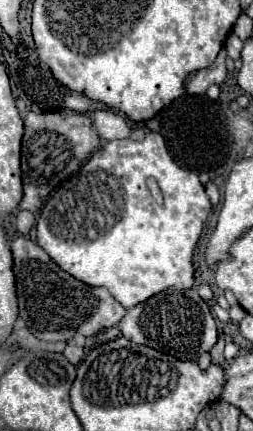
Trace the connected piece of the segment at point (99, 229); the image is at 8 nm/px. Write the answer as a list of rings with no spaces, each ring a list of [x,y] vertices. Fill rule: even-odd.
[[[149,133],[143,141],[109,141],[95,151],[93,157],[45,203],[37,219],[37,243],[59,267],[63,267],[63,271],[91,287],[105,287],[125,309],[131,309],[169,287],[191,289],[195,285],[193,251],[209,211],[211,201],[199,175],[181,169],[171,159],[163,137],[159,133]],[[149,177],[157,181],[163,193],[163,205],[157,205],[151,197],[147,187]]]

